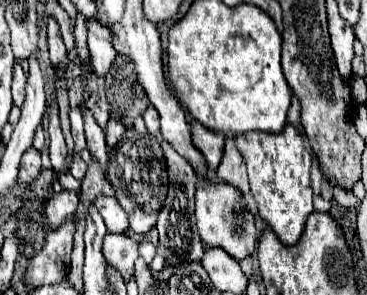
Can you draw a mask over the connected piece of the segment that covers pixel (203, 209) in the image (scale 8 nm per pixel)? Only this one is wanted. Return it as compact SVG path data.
M200 180L200 188L196 190L196 226L206 248L222 248L236 262L250 256L256 248L256 228L254 216L246 208L246 200L224 182L216 180Z

